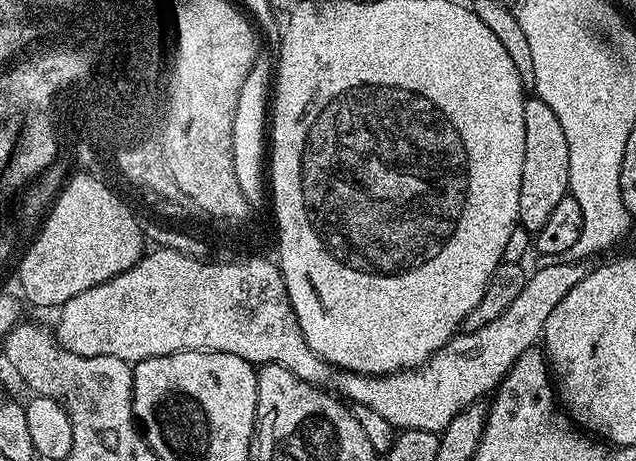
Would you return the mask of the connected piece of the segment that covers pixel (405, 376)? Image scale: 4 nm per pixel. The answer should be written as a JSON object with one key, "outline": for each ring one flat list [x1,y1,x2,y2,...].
{"outline":[[155,248,155,253,147,252,141,261,138,261,128,271,124,271,120,275,116,275,112,279,108,279,104,283,100,283,96,287,92,287,88,291,84,291,80,295,76,295,72,299,68,299,57,310,58,313,58,333,56,329,56,340,59,345,72,350,76,355,116,355,116,359,124,359,131,363,137,363,148,359,149,357,163,357,169,353,184,353,187,351,205,351,208,353,231,353,232,355,240,355,240,359,249,361,255,366,261,367,264,365,283,365,288,367,288,371,292,371,300,379,304,379,308,383,319,387,329,386,329,381,333,379,333,388,347,402,354,405,370,405,372,411,384,415,384,419,388,419,388,423,394,426,395,430,403,429,423,429,424,431,432,431,436,434,441,434,442,430,448,427,448,423,452,423,452,419,460,411,464,411,470,405,481,402,482,396,493,394,498,386,502,384,502,378,506,376,506,372,516,363,516,359,524,351,535,348,539,344,540,338,546,331,546,320,548,315,552,315,552,311,556,311,556,303,560,303,560,299,564,299,564,295,568,295,568,291,572,291,572,287,576,287,576,283,580,283,586,278,588,269,585,264,576,261,559,260,557,263,546,263,543,269,538,269,535,273,531,272,524,283,524,291,520,291,520,295,516,295,516,303,512,303,512,307,508,307,508,311,504,311,504,315,500,315,498,319,492,319,492,323,488,323,484,327,480,327,480,331,472,331,471,333,462,331,449,341,444,348,436,351,430,357,430,360,425,365,417,369,404,369,401,373,387,373,385,375,367,375,365,373,352,373,349,371,338,371,329,365,320,355,316,355,316,351,312,351,312,347,308,347,308,343,304,339,304,335,300,329,300,323,296,319,296,315,292,309,292,303,288,299,288,291,286,284,282,278,282,271,278,268,273,260,265,261,262,257,254,257,251,261,246,261,243,265,228,265,229,263,211,263,209,260,198,260,194,257,189,257,188,254,178,253,172,249]]}

